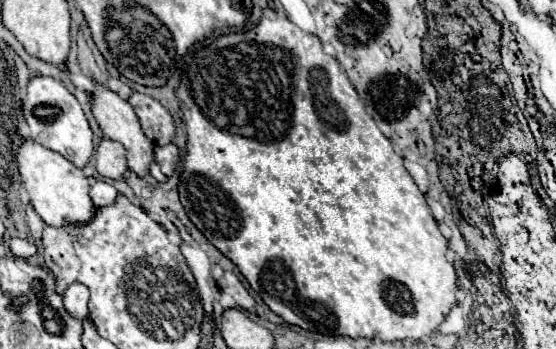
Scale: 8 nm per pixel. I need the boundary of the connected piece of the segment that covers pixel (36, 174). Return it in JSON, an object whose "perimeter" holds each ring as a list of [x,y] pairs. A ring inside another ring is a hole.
{"perimeter":[[[26,140],[18,150],[18,166],[20,166],[22,184],[32,198],[32,206],[46,224],[60,228],[66,224],[86,224],[92,220],[96,206],[88,196],[90,188],[88,178],[62,154],[48,150],[32,140]]]}

